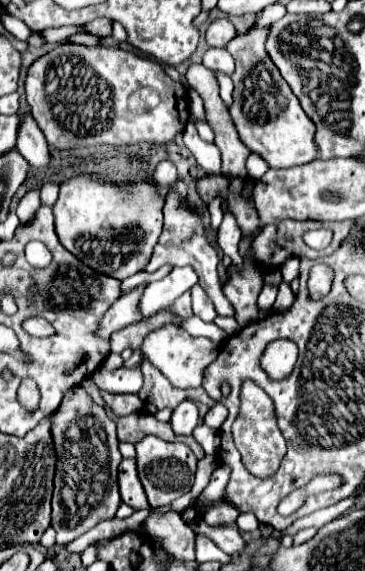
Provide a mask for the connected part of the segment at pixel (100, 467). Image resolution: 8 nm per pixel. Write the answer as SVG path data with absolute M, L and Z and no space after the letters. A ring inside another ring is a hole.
M77 386L71 388L53 414L53 442L57 452L55 492L53 492L53 520L51 526L57 530L57 544L79 538L101 520L115 518L121 504L117 488L117 466L121 462L117 426L107 412L97 406L89 394Z

